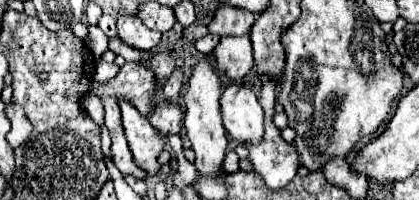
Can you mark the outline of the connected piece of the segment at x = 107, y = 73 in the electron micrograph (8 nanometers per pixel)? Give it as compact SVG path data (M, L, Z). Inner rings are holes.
M98 60L96 64L96 70L94 70L94 80L96 82L104 82L104 80L110 80L114 78L114 74L118 72L118 66L114 62L104 62L104 60Z

